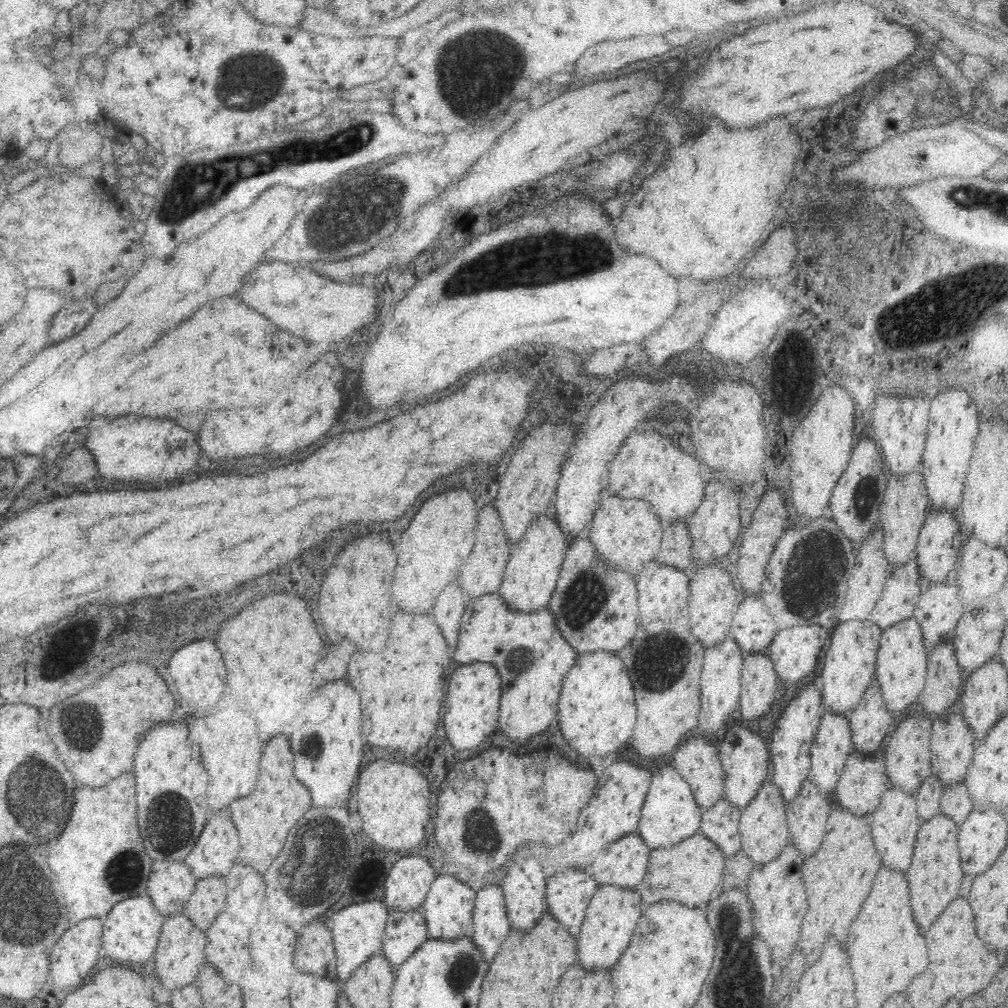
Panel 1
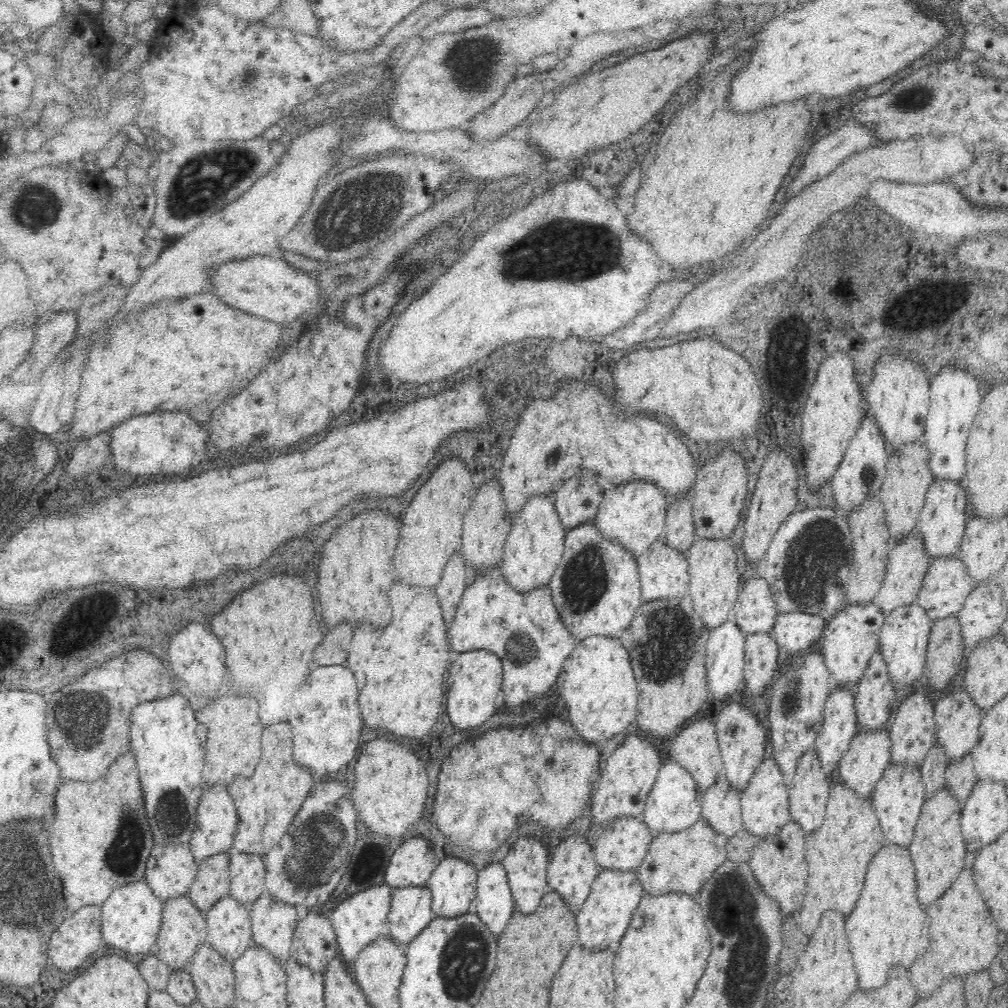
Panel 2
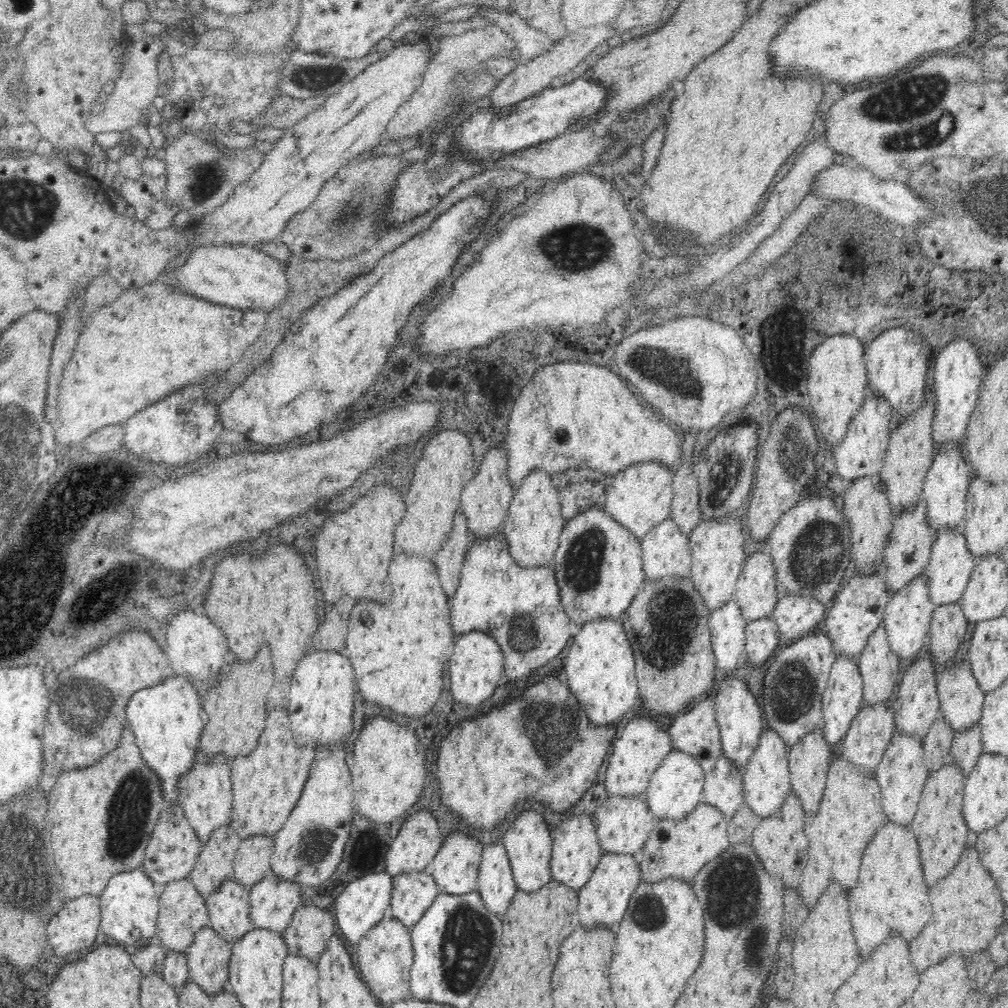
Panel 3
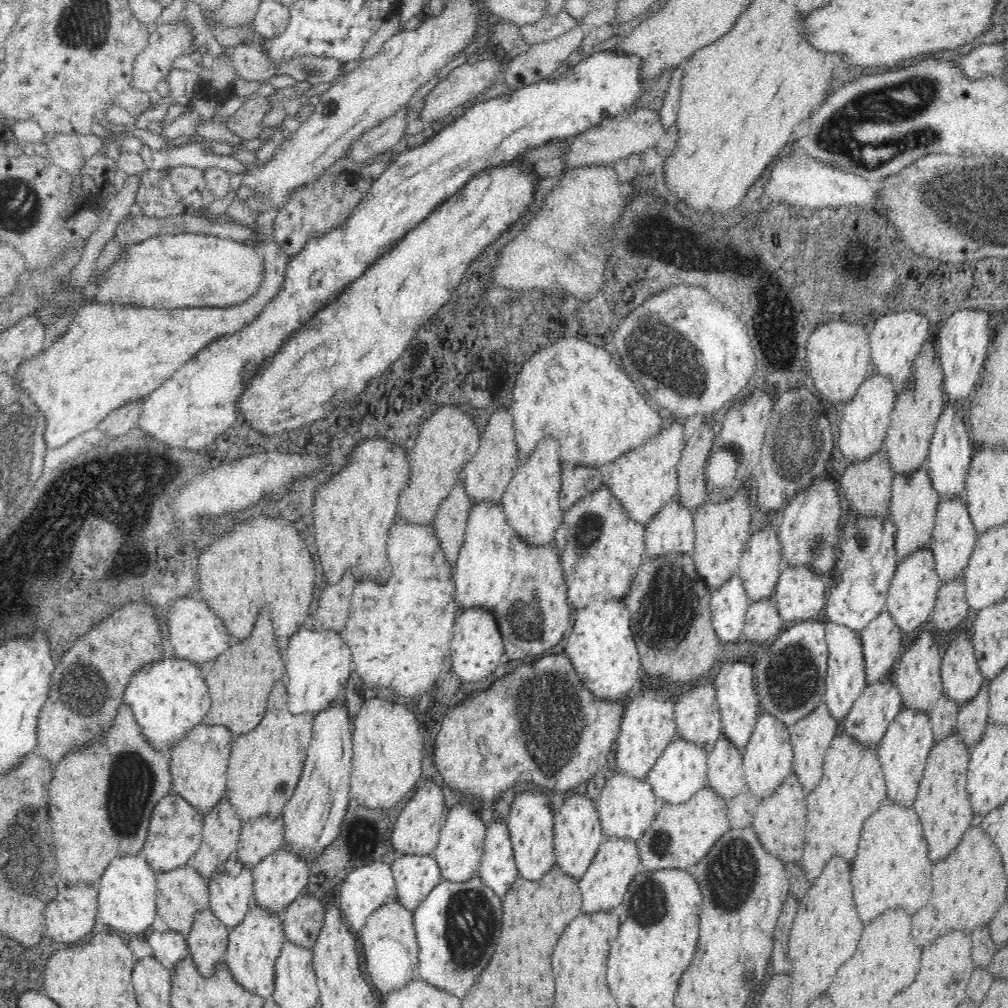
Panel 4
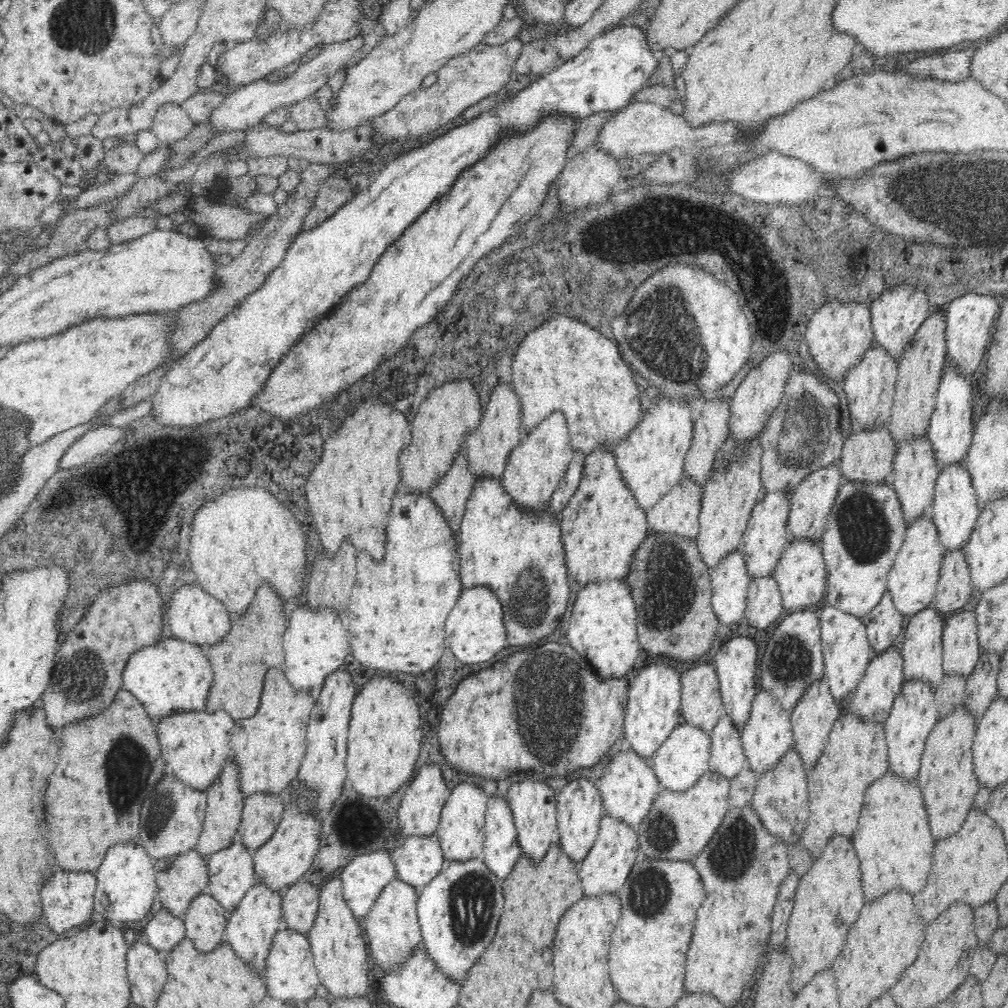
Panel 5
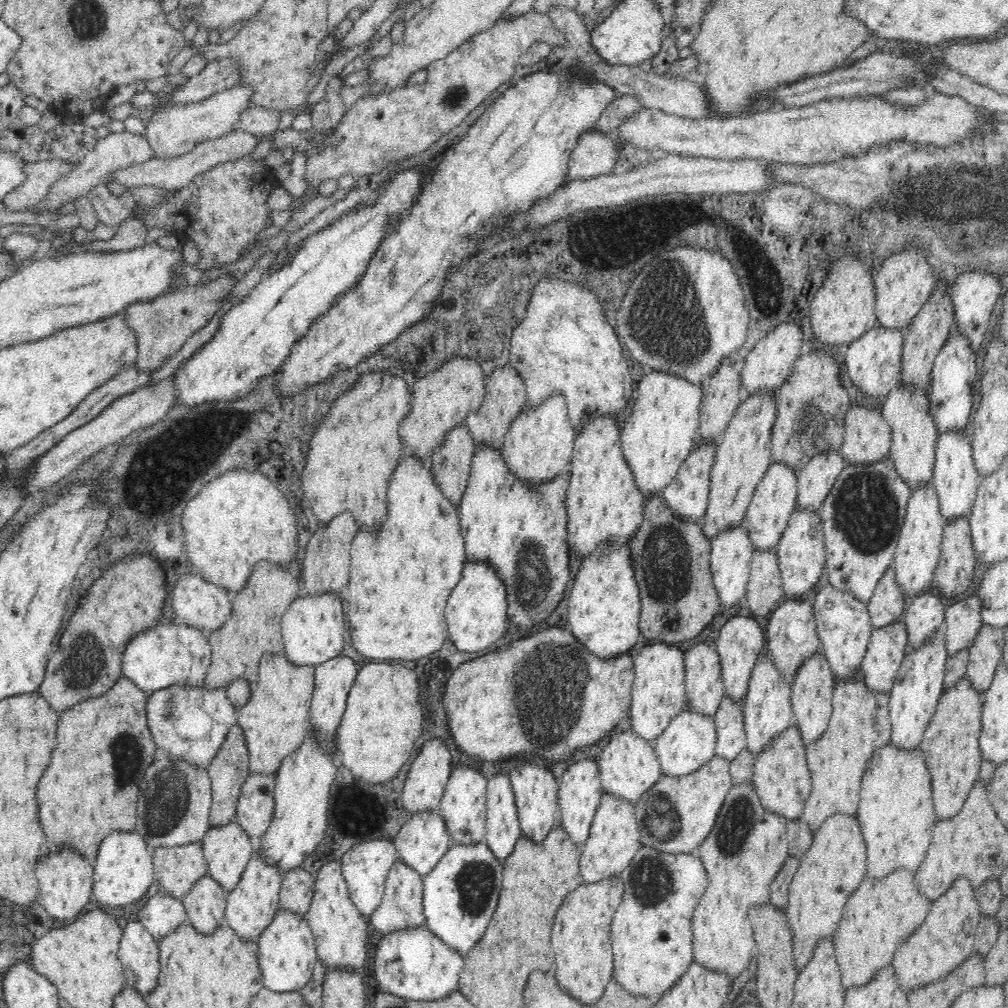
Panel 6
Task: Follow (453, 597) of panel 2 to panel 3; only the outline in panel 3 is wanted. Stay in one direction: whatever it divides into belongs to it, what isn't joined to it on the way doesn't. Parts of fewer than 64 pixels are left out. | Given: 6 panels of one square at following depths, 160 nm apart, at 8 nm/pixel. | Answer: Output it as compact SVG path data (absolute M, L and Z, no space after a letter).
M458 508L454 514L454 520L452 520L452 530L450 530L440 554L436 556L440 584L442 584L448 598L452 598L458 588L460 568L462 568L462 562L464 562L466 552L470 548L470 542L465 514Z

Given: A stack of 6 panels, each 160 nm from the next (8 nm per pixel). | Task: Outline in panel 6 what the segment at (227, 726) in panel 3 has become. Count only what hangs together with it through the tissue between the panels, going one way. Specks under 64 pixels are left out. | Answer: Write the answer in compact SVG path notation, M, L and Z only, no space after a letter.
M296 559L286 570L268 560L260 560L252 568L246 586L232 595L234 608L226 626L207 633L212 664L204 680L206 689L226 689L236 678L258 680L258 660L268 652L276 655L276 644L282 642L280 620L300 590L299 569Z

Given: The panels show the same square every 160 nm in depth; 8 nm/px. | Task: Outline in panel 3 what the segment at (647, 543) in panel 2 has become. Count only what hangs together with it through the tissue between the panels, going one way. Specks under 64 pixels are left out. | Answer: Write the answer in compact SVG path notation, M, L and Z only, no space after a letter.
M638 462L614 474L602 499L603 509L638 540L642 540L654 526L671 516L674 471L659 462Z

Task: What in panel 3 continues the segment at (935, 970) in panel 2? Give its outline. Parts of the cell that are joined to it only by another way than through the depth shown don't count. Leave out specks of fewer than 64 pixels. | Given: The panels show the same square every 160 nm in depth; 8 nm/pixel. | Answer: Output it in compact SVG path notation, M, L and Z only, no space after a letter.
M968 848L962 854L956 870L952 870L952 874L948 878L940 880L934 888L930 888L930 902L932 902L932 916L919 937L914 939L910 944L910 958L918 972L923 972L929 966L941 962L948 954L952 954L956 950L960 954L964 954L964 956L974 954L978 950L986 950L990 942L984 942L984 940L992 940L994 938L994 934L990 936L988 930L994 928L994 932L996 932L998 926L1002 924L1004 904L1000 900L1000 892L994 886L992 876L980 864L978 852L974 848Z

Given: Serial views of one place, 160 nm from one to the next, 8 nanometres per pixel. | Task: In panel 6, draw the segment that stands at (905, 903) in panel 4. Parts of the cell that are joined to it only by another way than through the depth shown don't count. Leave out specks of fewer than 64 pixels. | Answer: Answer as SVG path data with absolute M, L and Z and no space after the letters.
M888 744L868 762L858 806L858 822L868 850L868 876L884 878L898 868L916 872L924 862L936 822L930 782L920 750L902 752Z

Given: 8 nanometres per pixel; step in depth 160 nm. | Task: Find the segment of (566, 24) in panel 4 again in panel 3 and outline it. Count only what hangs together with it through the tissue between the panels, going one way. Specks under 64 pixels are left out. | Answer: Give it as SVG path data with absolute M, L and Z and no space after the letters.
M486 7L479 12L481 16L492 20L491 24L510 36L516 44L515 49L521 53L523 61L543 55L553 44L545 32L530 26L524 18L514 12L508 13L508 11L500 11L492 7Z

